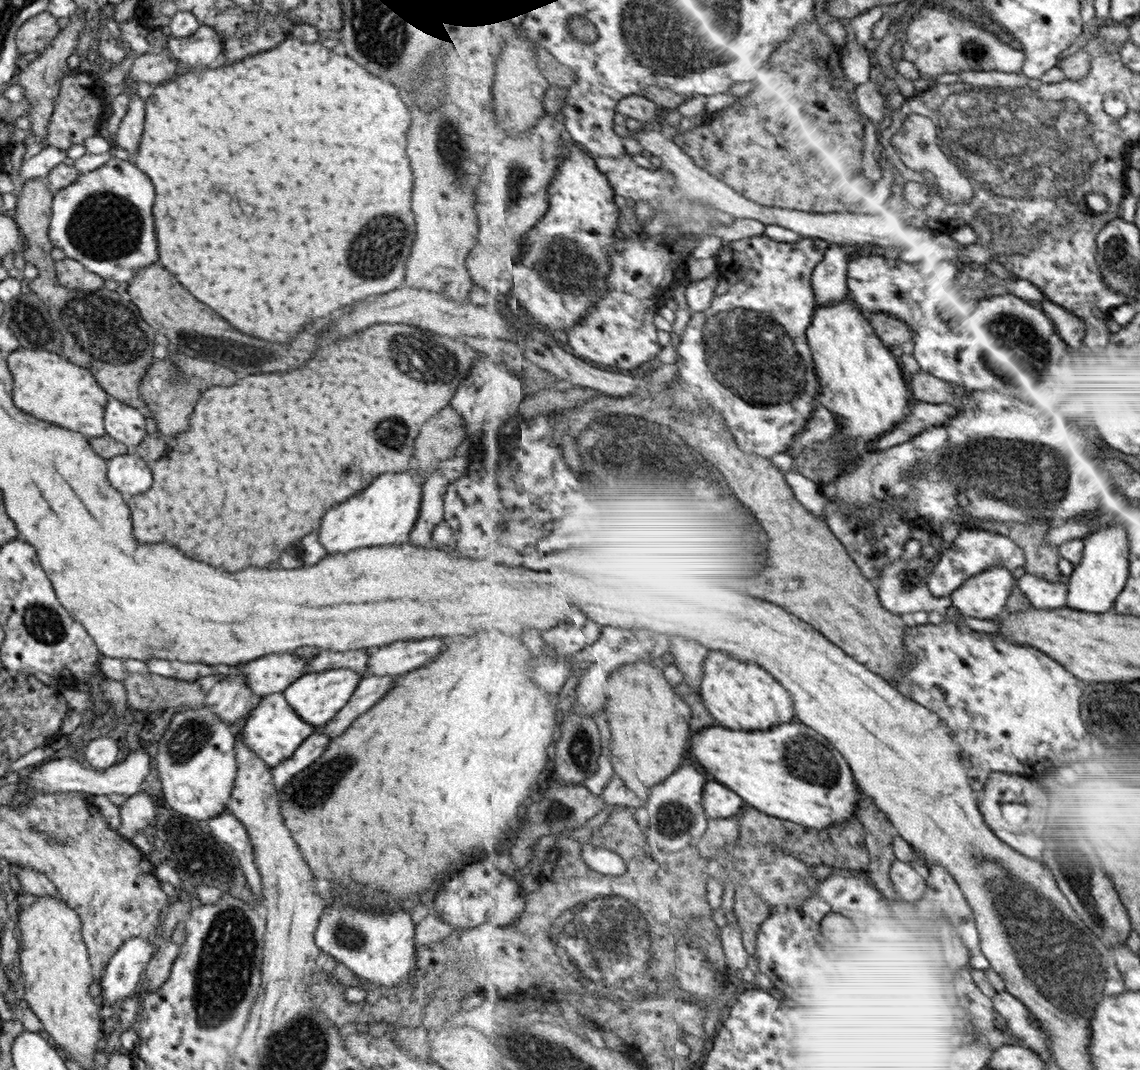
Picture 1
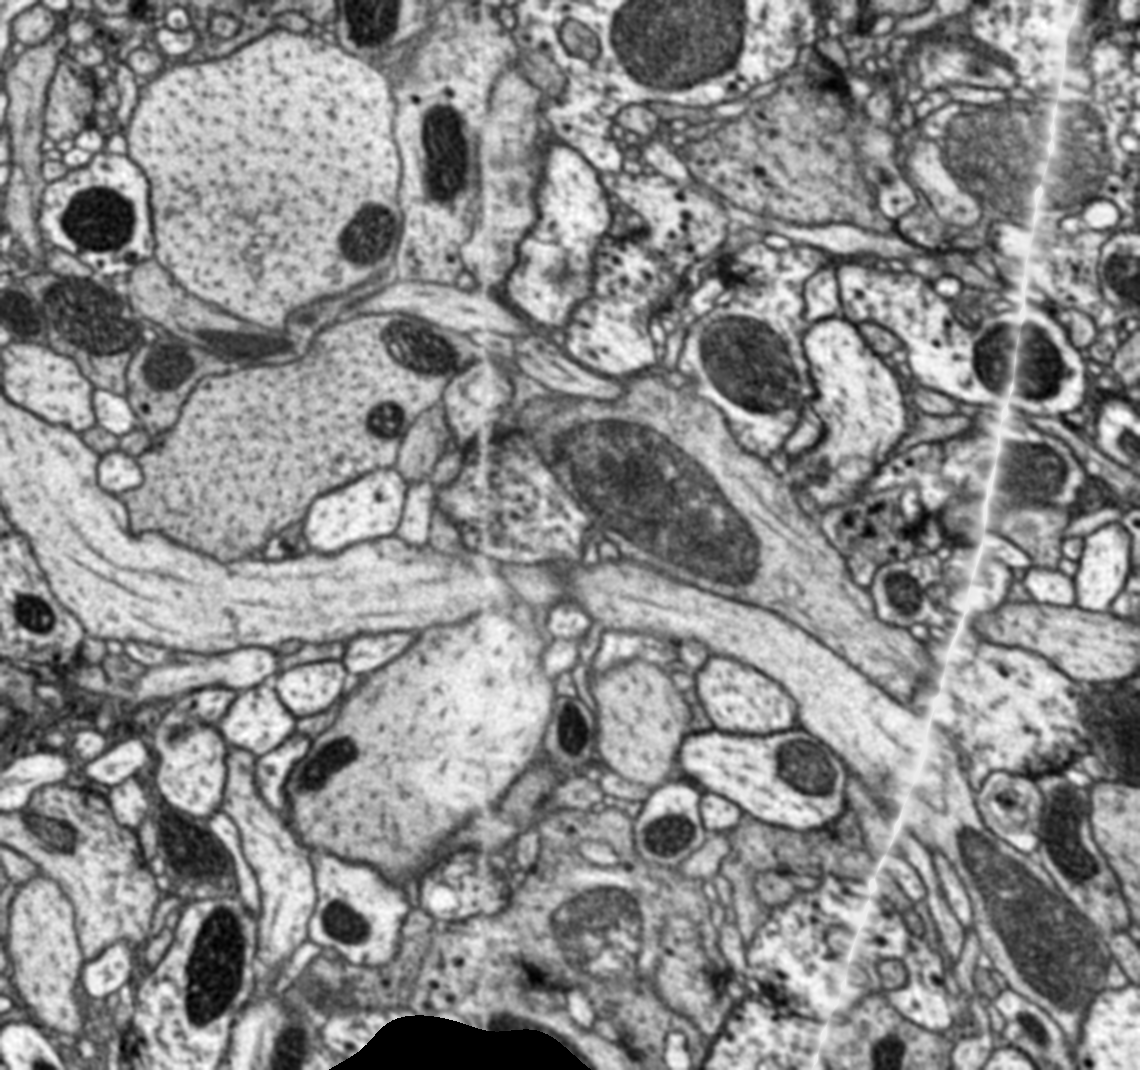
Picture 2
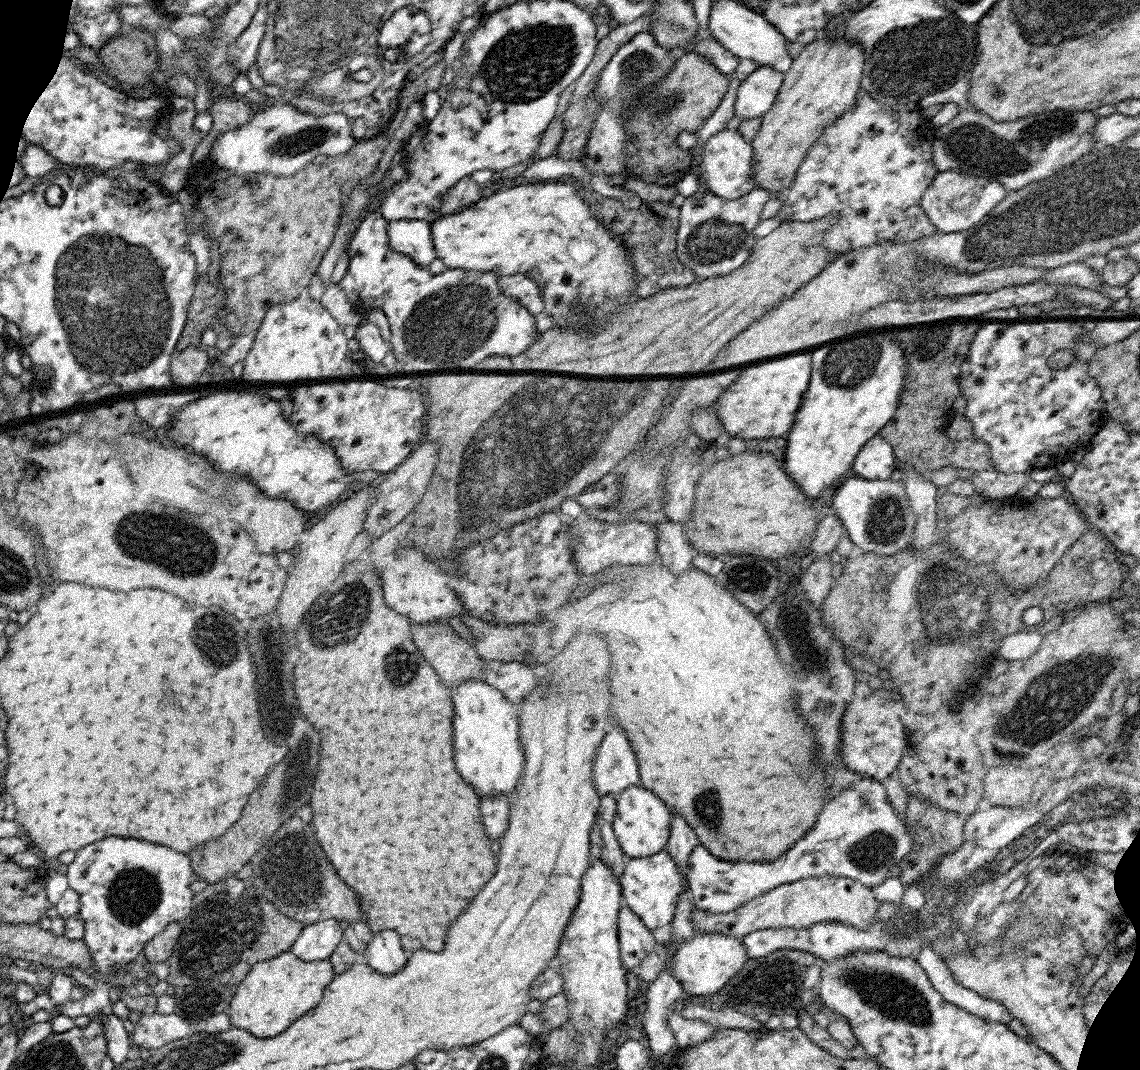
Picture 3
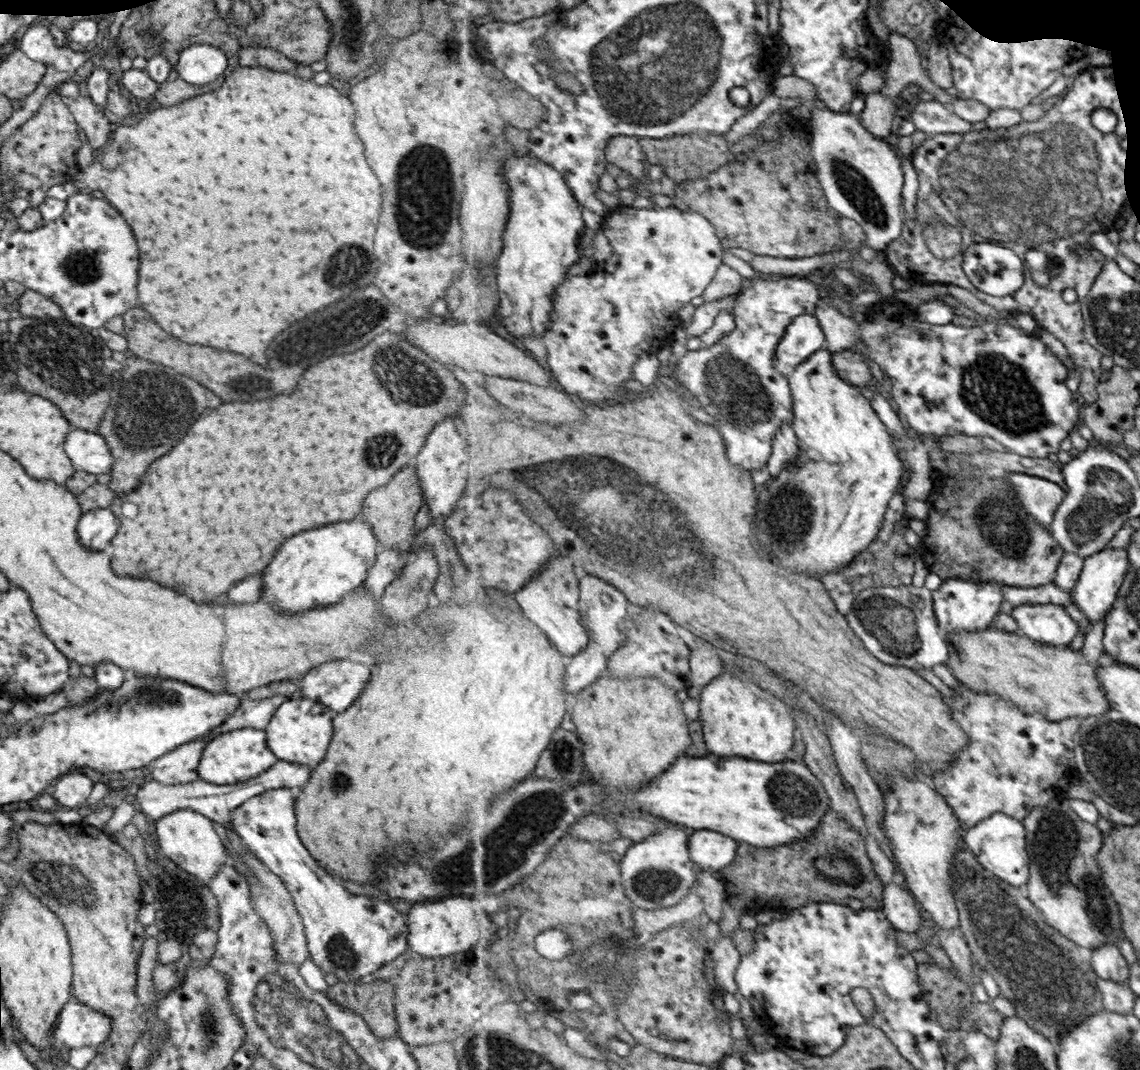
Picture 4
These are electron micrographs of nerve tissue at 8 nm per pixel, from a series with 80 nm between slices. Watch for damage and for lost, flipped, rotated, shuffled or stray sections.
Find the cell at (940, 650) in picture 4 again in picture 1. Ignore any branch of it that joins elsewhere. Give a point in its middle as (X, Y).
(904, 587)

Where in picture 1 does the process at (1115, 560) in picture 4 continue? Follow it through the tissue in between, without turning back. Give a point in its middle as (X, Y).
(1096, 587)

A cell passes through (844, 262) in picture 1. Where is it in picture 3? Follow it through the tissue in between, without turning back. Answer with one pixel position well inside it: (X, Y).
(414, 236)

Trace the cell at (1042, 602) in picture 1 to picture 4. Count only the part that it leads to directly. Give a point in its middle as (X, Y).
(1050, 624)

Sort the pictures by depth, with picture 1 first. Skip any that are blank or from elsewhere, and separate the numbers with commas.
1, 2, 3, 4

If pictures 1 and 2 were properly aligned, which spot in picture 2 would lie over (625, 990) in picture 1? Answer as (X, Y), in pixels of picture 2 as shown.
(618, 982)

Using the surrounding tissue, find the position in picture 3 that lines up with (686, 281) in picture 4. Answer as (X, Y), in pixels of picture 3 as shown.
(327, 340)

